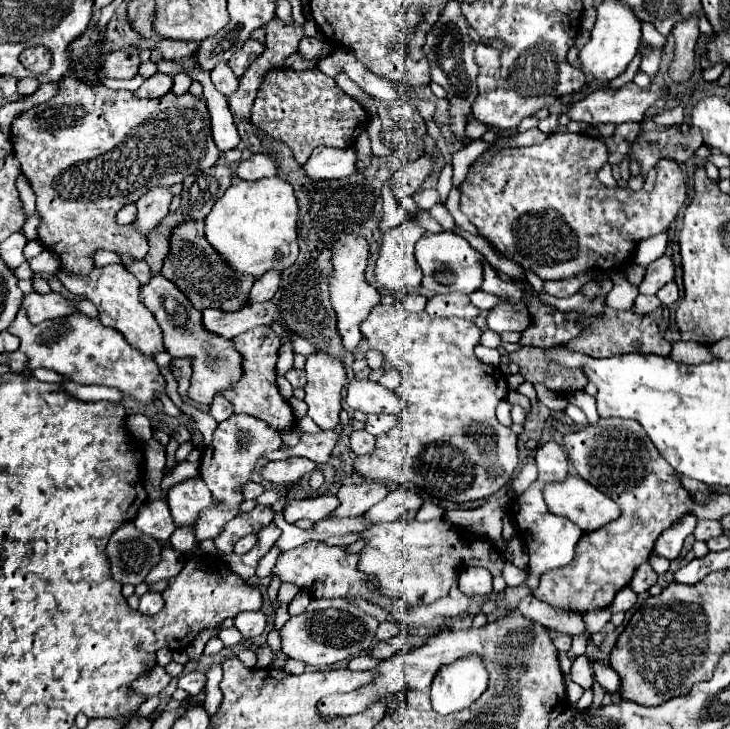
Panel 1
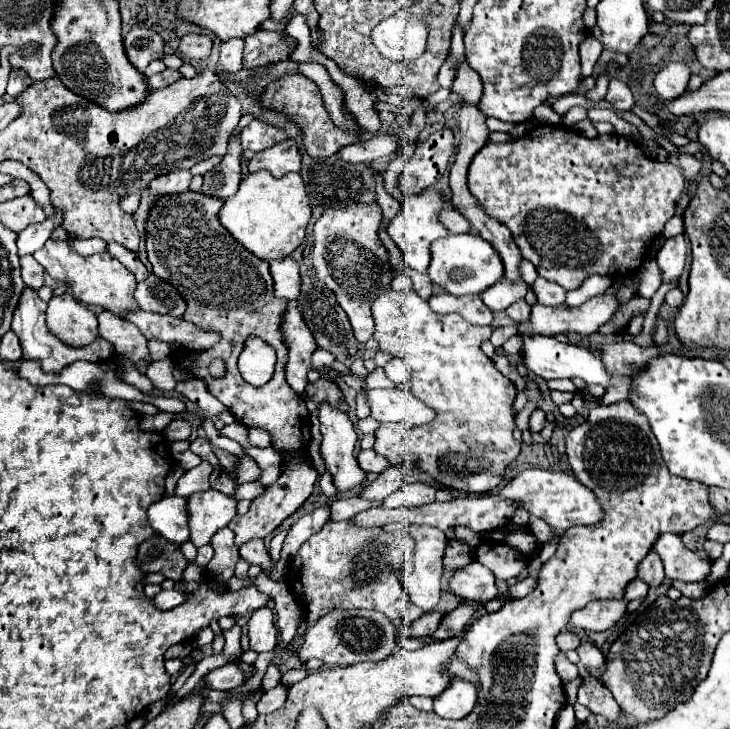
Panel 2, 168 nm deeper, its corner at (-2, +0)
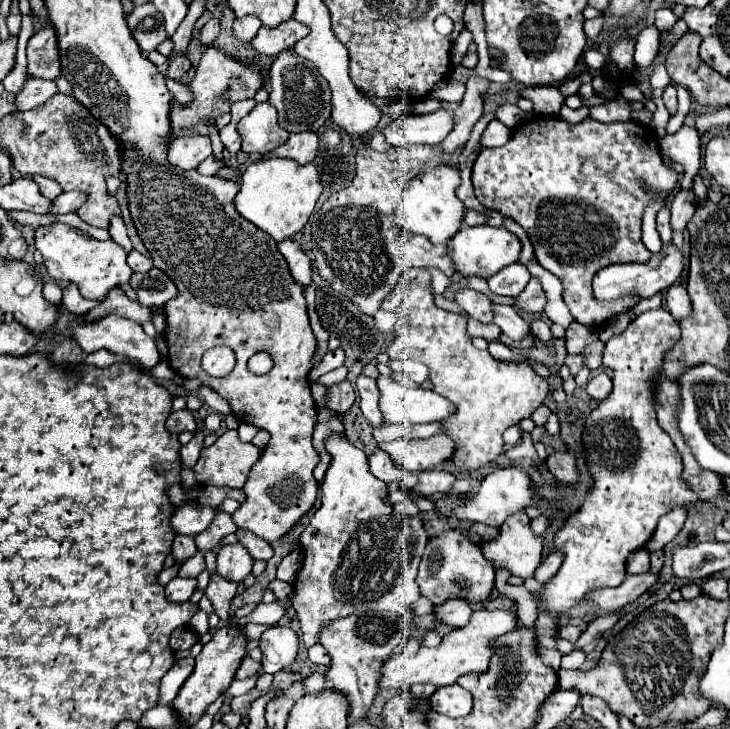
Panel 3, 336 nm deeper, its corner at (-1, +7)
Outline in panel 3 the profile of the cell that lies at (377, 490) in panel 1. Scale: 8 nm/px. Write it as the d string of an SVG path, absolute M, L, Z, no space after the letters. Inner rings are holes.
M438 434L426 440L382 442L380 448L394 458L394 464L406 468L408 472L424 472L448 462L454 456L458 444L450 436Z

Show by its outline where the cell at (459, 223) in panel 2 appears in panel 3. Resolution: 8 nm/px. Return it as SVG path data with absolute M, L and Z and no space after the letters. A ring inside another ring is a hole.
M468 210L466 212L466 218L464 218L464 224L468 226L478 226L478 224L486 224L488 222L488 216L484 212L478 212L478 210Z

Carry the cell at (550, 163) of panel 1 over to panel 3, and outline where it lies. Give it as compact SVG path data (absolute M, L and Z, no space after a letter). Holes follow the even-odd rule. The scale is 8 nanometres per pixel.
M534 116L522 122L510 140L500 148L484 148L472 170L474 192L486 208L494 208L510 218L514 218L530 236L536 250L544 246L546 262L540 262L548 272L552 272L562 282L562 296L570 308L576 322L584 326L600 326L606 320L632 310L639 299L623 296L618 300L598 300L592 292L594 274L618 262L644 264L650 260L652 252L642 244L642 212L648 202L640 180L652 188L674 188L678 182L678 172L664 166L660 156L660 146L654 130L650 126L640 126L638 122L598 122L594 118L584 118L580 124L568 124L558 116Z

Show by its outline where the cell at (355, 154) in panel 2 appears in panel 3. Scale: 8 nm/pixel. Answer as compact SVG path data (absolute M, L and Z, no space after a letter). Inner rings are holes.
M440 108L428 114L410 114L400 120L394 120L382 132L386 134L386 142L392 146L406 144L438 144L442 142L454 128L454 112L448 108Z

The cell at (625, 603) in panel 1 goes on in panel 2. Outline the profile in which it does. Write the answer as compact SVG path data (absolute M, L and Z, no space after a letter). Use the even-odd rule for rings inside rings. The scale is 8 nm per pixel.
M633 579L633 581L627 585L623 599L627 599L627 601L633 601L633 599L643 599L643 597L647 595L647 591L649 591L649 587L647 587L641 579Z

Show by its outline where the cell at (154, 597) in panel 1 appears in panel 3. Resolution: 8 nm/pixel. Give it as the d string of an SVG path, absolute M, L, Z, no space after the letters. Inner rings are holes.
M176 576L174 580L170 580L166 584L166 598L170 602L186 602L194 594L196 586L198 586L196 578L180 578L180 576Z

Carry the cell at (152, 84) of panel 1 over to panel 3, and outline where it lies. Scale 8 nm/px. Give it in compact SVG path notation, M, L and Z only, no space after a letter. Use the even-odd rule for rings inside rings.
M178 56L178 58L170 60L166 76L174 76L174 80L184 80L190 68L192 68L192 62L186 56Z

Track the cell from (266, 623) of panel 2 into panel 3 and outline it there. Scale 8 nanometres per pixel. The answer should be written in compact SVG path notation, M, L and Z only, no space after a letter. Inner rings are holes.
M274 626L262 634L262 672L276 674L298 656L298 634L286 626Z

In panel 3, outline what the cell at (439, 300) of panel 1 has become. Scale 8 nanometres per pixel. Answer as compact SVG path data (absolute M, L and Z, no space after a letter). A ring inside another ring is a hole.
M462 288L454 294L454 300L470 314L470 318L474 320L480 320L484 324L492 324L492 304L488 300L488 296L476 292L476 290L470 290L470 288Z

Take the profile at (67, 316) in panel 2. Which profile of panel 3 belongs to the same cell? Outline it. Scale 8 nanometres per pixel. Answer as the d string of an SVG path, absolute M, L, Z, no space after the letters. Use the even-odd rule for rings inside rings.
M110 314L98 322L92 322L92 324L72 324L72 338L82 346L82 350L86 354L94 352L94 350L108 350L112 354L118 354L118 356L124 356L124 358L130 358L130 360L136 360L140 364L140 368L144 370L152 370L158 362L160 362L160 354L158 354L158 348L154 344L154 338L150 338L142 326L138 322L132 322L132 320L126 320L126 318L120 318L116 314Z

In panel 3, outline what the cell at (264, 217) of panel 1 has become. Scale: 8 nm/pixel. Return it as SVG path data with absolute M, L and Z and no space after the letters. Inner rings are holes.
M268 158L246 168L234 204L246 220L274 236L274 240L282 242L304 228L322 190L320 172L314 164L298 164L290 158Z

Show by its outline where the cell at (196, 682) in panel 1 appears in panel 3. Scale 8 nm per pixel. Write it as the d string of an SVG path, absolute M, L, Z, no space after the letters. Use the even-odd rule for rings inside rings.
M246 656L246 658L242 660L238 672L236 672L236 678L242 680L242 678L248 678L248 676L254 676L256 672L260 672L260 668L262 668L260 662L256 662L256 660L252 660L250 656Z

